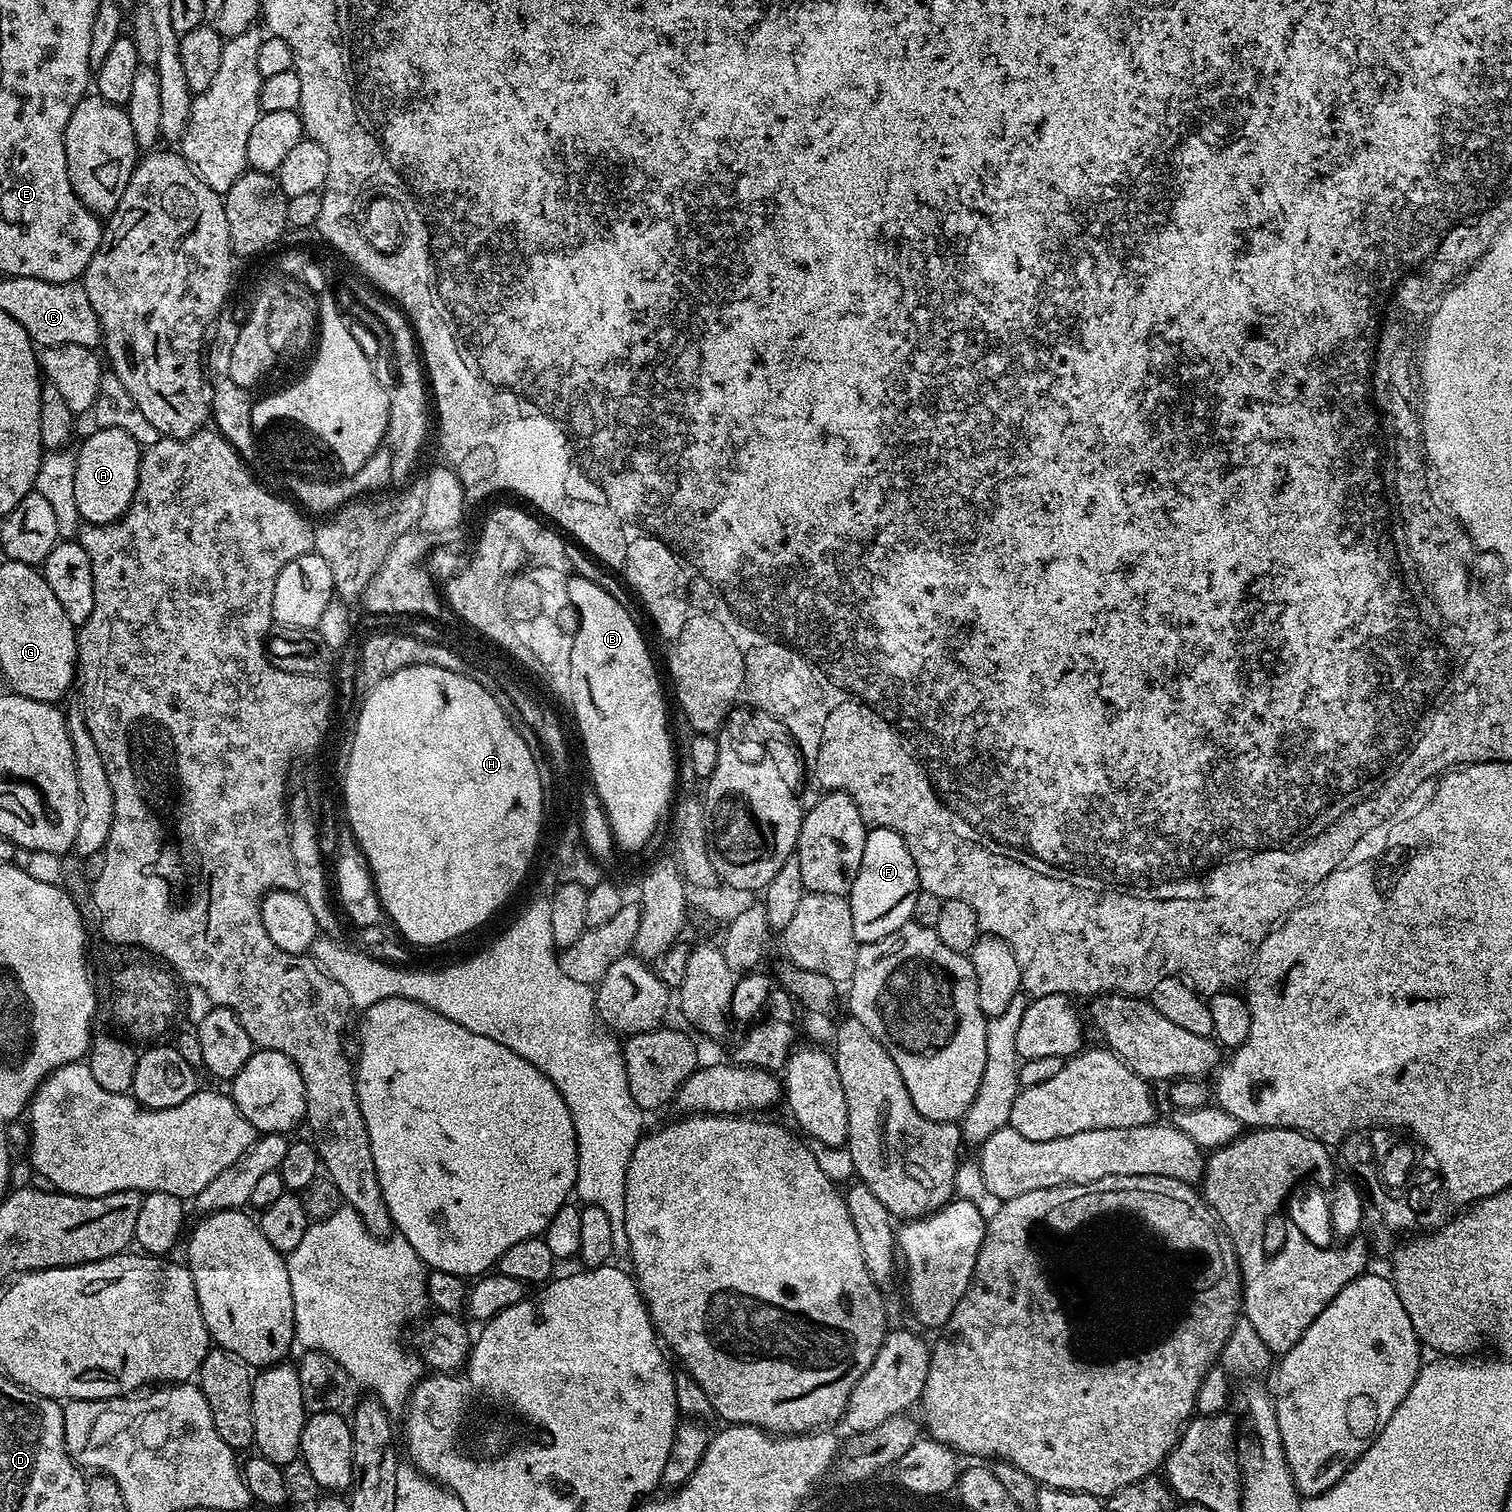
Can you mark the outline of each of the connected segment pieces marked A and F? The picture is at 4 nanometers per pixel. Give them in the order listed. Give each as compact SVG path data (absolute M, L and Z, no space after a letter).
M96 428L80 444L80 449L75 449L76 469L74 470L75 505L84 524L113 524L115 520L124 515L134 498L134 490L138 486L138 470L142 445L134 442L126 430L113 428Z
M872 828L866 838L866 850L862 850L862 866L854 878L854 886L847 894L850 914L854 914L854 938L857 945L878 942L886 934L894 934L898 926L913 919L915 896L921 892L920 879L914 858L904 845L903 838L889 828Z

